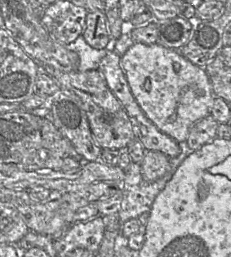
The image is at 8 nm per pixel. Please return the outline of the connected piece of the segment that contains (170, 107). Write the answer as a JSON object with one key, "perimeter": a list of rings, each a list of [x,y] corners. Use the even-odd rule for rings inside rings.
{"perimeter":[[[134,43],[121,57],[121,67],[145,116],[176,142],[184,143],[190,128],[210,115],[215,98],[210,79],[204,68],[187,60],[179,50]]]}

